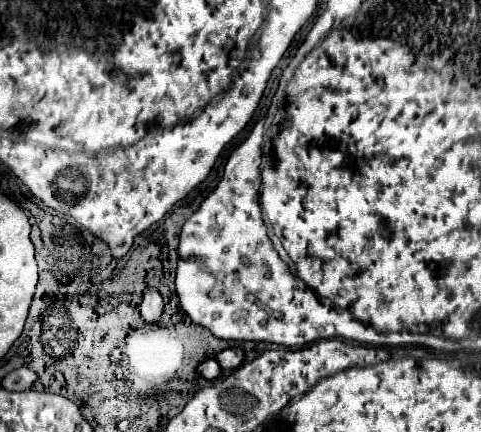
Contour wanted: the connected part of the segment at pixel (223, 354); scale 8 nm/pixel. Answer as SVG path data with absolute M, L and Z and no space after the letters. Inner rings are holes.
M226 349L226 351L220 351L220 353L216 355L216 361L220 363L220 367L222 367L224 371L232 371L232 369L240 367L242 359L244 359L242 349Z

